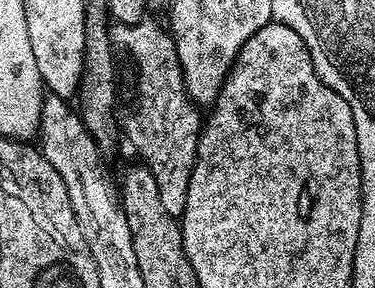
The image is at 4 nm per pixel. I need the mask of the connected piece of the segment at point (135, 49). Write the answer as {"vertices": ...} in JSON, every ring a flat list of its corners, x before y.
{"vertices":[[143,19,135,25,115,24,110,30,113,44,120,50,126,49,128,56,134,60,134,110,126,117,124,133,130,136,134,149,139,153,141,160,152,171,152,179,156,179,156,188,160,191,160,204,168,215,181,218,188,203,188,183,192,179,194,160,198,154,198,135,202,132,203,118,198,118,199,106,186,93,186,84,182,68,176,55,176,43,170,35,169,28,157,25,154,21]]}

